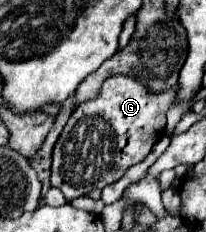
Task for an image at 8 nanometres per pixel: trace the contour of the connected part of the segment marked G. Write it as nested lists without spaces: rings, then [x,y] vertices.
[[[128,75],[108,77],[98,97],[80,103],[68,119],[52,155],[52,187],[58,187],[66,201],[72,201],[116,183],[128,167],[144,161],[164,133],[166,111],[176,103],[178,89],[174,85],[162,93],[152,93]]]

